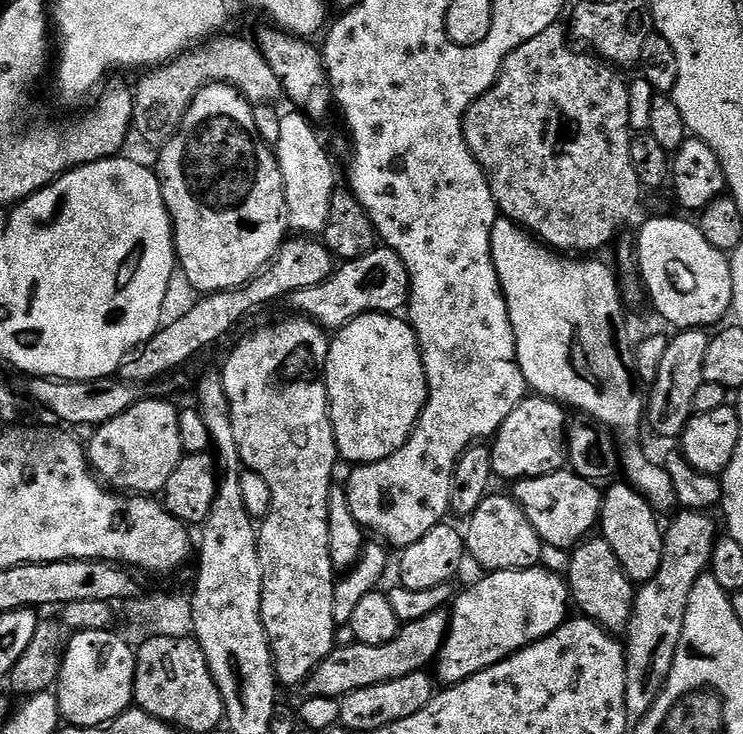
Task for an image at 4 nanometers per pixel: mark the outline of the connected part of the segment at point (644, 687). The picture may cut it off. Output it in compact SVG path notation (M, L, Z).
M677 511L663 529L664 549L658 574L636 588L636 601L626 629L628 640L624 644L626 710L629 717L639 718L652 709L670 674L670 666L674 666L690 590L694 590L696 579L709 571L712 551L718 539L716 524L710 516L707 511Z

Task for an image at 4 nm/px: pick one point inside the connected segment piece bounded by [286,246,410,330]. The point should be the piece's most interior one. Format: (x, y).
(378, 282)

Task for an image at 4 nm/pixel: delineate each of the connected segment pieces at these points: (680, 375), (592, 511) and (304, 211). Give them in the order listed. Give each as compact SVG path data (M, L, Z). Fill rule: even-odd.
M685 328L677 331L666 346L666 358L662 358L662 370L650 385L650 395L646 400L646 424L660 436L678 438L683 434L688 419L694 415L694 394L698 386L704 384L704 359L710 339L707 331L698 328Z
M571 470L551 472L538 478L515 481L514 499L519 502L520 509L530 518L534 530L541 540L550 546L567 548L589 539L588 532L597 527L600 519L600 501L602 492L593 481L577 476Z
M299 110L291 111L281 115L282 138L274 145L276 161L282 170L286 219L293 229L297 228L297 233L320 234L328 221L330 198L338 187L336 172L323 142L312 129L315 128L313 121Z

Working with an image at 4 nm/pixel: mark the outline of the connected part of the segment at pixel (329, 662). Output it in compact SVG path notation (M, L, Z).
M441 610L434 614L426 614L426 618L418 618L418 622L403 625L399 634L382 646L354 643L348 648L333 648L330 655L308 677L306 681L307 695L309 697L339 698L354 690L362 690L366 686L378 686L382 682L402 678L411 672L425 671L440 655L444 639L448 637L449 619L449 613Z

